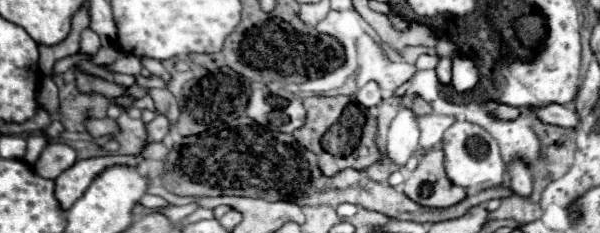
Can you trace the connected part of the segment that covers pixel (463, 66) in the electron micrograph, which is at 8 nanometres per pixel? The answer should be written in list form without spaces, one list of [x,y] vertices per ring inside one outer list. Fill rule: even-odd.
[[[455,57],[453,59],[453,81],[451,81],[455,91],[457,93],[473,91],[475,81],[479,81],[479,73],[477,73],[475,63],[467,57]]]

